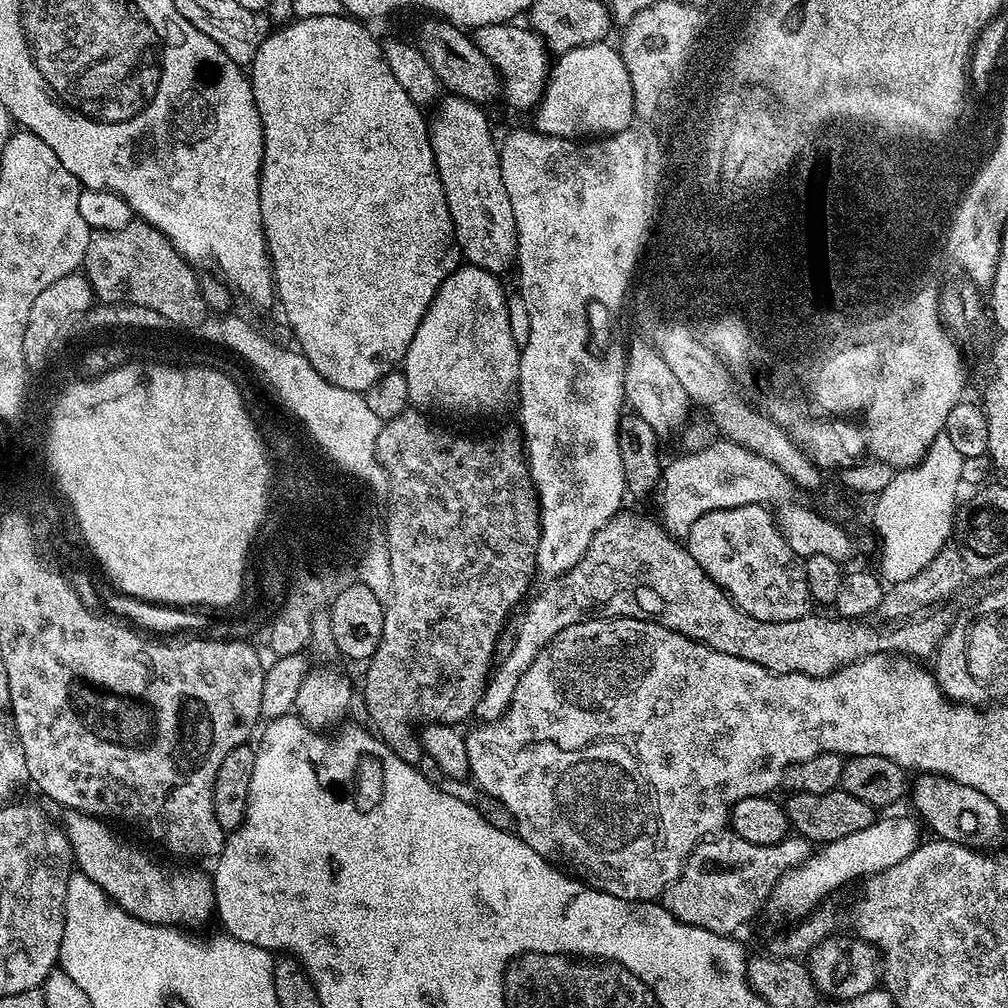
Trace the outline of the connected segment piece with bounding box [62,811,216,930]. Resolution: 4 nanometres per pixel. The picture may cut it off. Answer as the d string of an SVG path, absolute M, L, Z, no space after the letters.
M81 812L63 813L62 827L66 838L72 847L72 859L75 867L90 882L94 882L101 890L115 902L122 906L134 918L138 918L147 924L166 924L179 926L184 930L200 930L204 923L213 919L216 910L216 886L211 875L199 872L196 868L171 868L168 864L159 864L151 860L140 848L127 844L120 836L111 832L109 825L97 816L87 816Z

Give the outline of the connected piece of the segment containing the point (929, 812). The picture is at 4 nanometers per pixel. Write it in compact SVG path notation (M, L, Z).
M920 774L915 779L910 784L910 800L912 796L915 815L927 827L928 824L932 827L933 837L977 850L996 850L1003 845L1000 843L1004 840L1006 817L994 802L990 802L990 798L986 798L986 794L974 790L974 786L962 786L962 782L949 780L946 776Z

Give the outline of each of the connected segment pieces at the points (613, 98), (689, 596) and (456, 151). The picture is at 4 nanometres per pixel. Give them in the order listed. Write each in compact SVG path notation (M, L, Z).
M608 42L587 44L571 48L569 52L559 53L560 60L551 65L548 82L544 86L544 95L534 109L536 115L535 131L544 136L560 136L563 140L577 138L607 138L615 132L624 132L630 127L631 116L636 112L634 90L630 86L630 74L626 62L622 62L619 51Z
M621 510L616 513L615 516L609 518L604 526L598 530L598 534L594 534L594 538L590 542L590 546L586 550L586 554L582 554L582 558L575 566L564 572L558 577L549 579L548 584L536 597L533 595L531 599L527 601L528 609L524 612L524 617L520 620L520 625L516 628L516 637L512 640L512 649L509 650L505 656L504 661L499 661L499 664L492 670L488 678L488 684L484 687L484 693L482 698L478 698L478 702L474 705L475 719L481 724L492 724L498 718L502 718L510 706L510 702L514 698L514 690L518 690L518 682L522 678L522 674L526 674L526 670L530 670L530 662L534 662L534 658L538 658L538 654L544 649L553 638L558 635L562 630L566 630L570 626L575 624L581 624L587 620L606 620L613 616L629 616L635 620L653 620L656 624L661 624L664 628L674 630L678 634L682 634L686 638L691 640L697 640L700 644L705 644L707 648L713 648L718 650L722 654L734 654L734 658L746 658L746 662L754 662L758 666L762 666L766 670L771 672L781 672L782 674L806 674L807 676L829 676L832 672L836 672L839 668L845 668L846 665L854 663L855 660L862 659L863 656L875 656L877 654L899 654L907 656L909 658L924 658L920 656L931 657L939 648L941 640L944 638L945 632L948 630L949 621L944 620L944 616L940 613L940 610L933 611L931 614L921 615L919 618L913 619L911 622L905 623L903 626L892 626L889 632L879 632L874 625L868 624L872 622L861 622L858 620L845 620L843 618L831 618L827 620L824 616L815 616L815 614L809 614L798 618L797 620L791 620L790 622L762 622L758 618L754 618L750 614L746 614L738 607L732 599L730 599L718 585L710 579L706 573L702 570L702 566L698 566L698 562L694 562L694 558L689 554L687 547L679 539L673 538L664 531L663 527L660 527L654 520L646 520L642 516L635 516L632 512L627 510Z
M445 95L435 105L436 113L430 116L430 139L434 150L434 162L446 194L446 206L454 226L456 244L460 255L467 263L478 266L487 272L504 274L516 263L516 223L510 198L506 195L506 185L502 183L500 169L500 149L497 137L492 137L492 128L488 125L488 116L483 107L460 96Z

